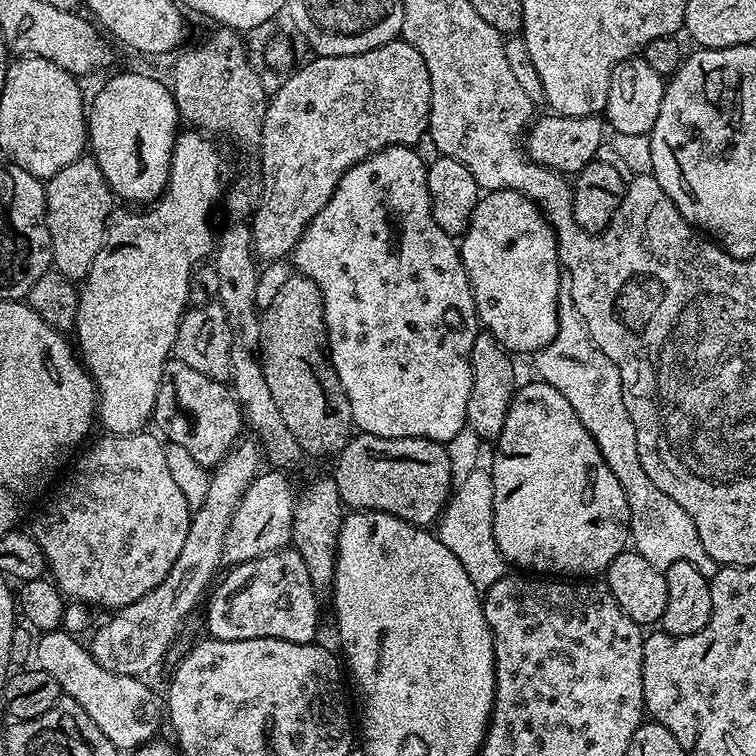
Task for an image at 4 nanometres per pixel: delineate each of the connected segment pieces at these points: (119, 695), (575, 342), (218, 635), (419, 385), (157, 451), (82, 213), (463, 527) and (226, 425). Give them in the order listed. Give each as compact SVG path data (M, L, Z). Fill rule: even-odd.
M41 632L35 638L35 667L57 680L61 693L67 699L78 702L78 706L90 714L94 726L98 726L98 730L110 738L115 748L133 750L157 739L160 720L162 724L162 700L143 684L145 681L141 677L114 674L98 666L91 651L85 645L83 648L79 644L81 641L69 632Z
M561 291L556 309L558 330L553 332L552 341L547 346L535 353L535 375L544 383L554 386L554 390L558 390L558 394L562 394L562 398L566 398L566 402L574 406L574 414L578 414L582 426L590 430L602 458L606 458L606 466L610 466L614 478L618 478L628 499L631 547L638 554L642 554L642 558L646 558L646 562L650 562L650 566L655 568L667 570L670 566L674 566L674 562L690 562L690 566L698 566L698 570L704 576L709 578L715 576L718 565L714 562L714 558L710 558L710 554L706 554L706 546L702 546L702 538L698 538L698 530L694 527L694 518L690 518L690 514L686 514L686 510L682 510L682 506L678 506L674 498L666 498L666 494L662 494L662 490L658 490L658 486L650 482L646 470L642 470L642 462L638 458L636 449L638 438L634 438L634 422L630 422L630 414L626 414L626 402L622 398L622 378L618 374L618 366L614 366L614 362L610 362L610 358L606 358L606 354L602 354L602 350L598 350L598 346L590 338L584 319L574 306L571 292Z
M281 548L279 552L229 567L227 571L224 581L222 576L206 600L207 635L211 639L278 638L299 644L310 644L317 639L318 597L312 588L306 562L302 562L295 548Z
M389 144L381 152L373 152L371 156L346 170L326 206L322 206L322 210L318 210L318 214L314 214L314 218L309 222L307 230L296 243L290 260L295 271L314 281L322 294L324 321L328 331L328 355L342 382L342 390L346 390L353 425L360 432L369 432L378 438L426 438L446 445L448 440L464 429L468 423L466 402L470 402L472 385L470 354L478 335L476 303L472 297L472 287L464 269L464 258L457 241L447 236L432 217L428 193L428 169L418 158L415 147Z
M145 430L125 436L104 434L93 448L85 447L68 480L61 479L55 485L56 493L54 488L47 497L48 505L30 527L30 535L44 551L44 563L51 579L69 601L119 610L157 588L166 574L170 574L170 566L178 562L178 554L182 554L193 509L188 507L178 482L174 482L174 474L170 474L165 441L150 433Z
M91 155L62 166L47 180L44 190L44 217L50 230L52 268L73 282L83 281L104 241L108 215L114 211L114 193L108 187L102 170Z
M487 467L475 468L453 487L448 504L440 513L438 535L442 546L458 558L476 588L486 590L506 575L506 561L494 538L494 482Z
M175 358L169 359L162 370L154 424L171 443L186 446L194 462L209 470L224 461L242 436L240 404L232 395L231 387L214 378L206 378L206 374L198 374L198 370L190 370L190 366Z

